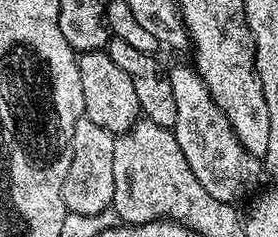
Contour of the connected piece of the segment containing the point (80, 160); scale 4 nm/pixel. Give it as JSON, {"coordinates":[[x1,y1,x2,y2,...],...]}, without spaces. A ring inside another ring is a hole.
{"coordinates":[[82,116,75,124,75,136,71,140,73,155,71,168,67,168,67,180,63,180,63,204,70,214,95,216,110,209,115,196,115,136,105,128,99,128,91,119]]}

